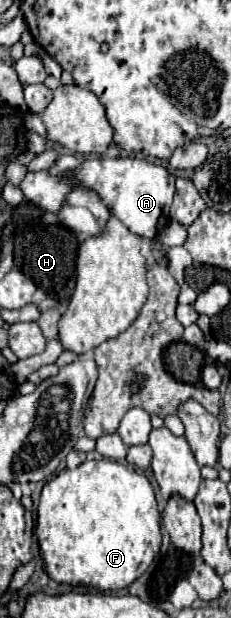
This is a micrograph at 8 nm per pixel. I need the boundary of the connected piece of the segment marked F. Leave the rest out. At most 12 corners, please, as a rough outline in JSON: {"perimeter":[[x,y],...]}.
{"perimeter":[[112,459],[40,493],[50,579],[116,591],[160,551],[152,483]]}

